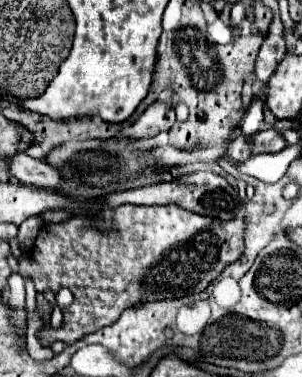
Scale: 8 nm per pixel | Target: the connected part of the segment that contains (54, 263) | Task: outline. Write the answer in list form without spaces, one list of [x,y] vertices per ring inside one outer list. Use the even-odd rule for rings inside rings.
[[[122,205],[106,215],[112,219],[110,233],[88,227],[82,217],[72,217],[44,225],[34,249],[18,257],[16,273],[24,279],[30,277],[36,293],[46,293],[46,289],[58,293],[60,287],[68,287],[74,295],[72,305],[62,309],[62,325],[58,329],[44,325],[36,333],[42,347],[50,347],[54,341],[72,345],[84,335],[114,323],[126,307],[200,293],[244,249],[244,219],[214,225],[210,217],[174,205]]]

